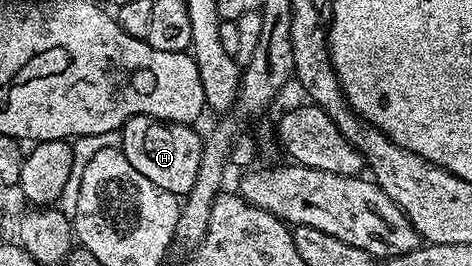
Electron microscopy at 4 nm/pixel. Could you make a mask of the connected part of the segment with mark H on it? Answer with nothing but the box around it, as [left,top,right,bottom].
[120,115,204,195]

